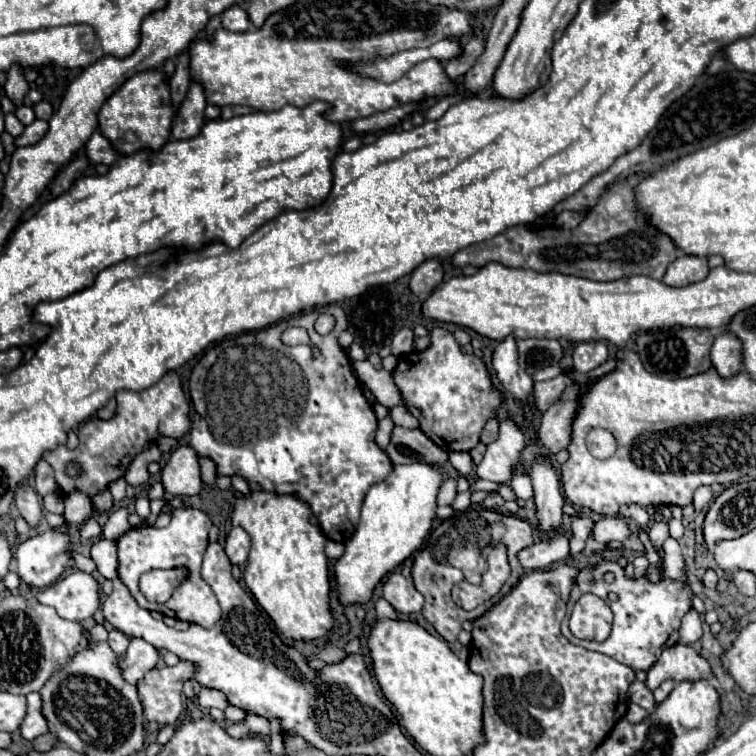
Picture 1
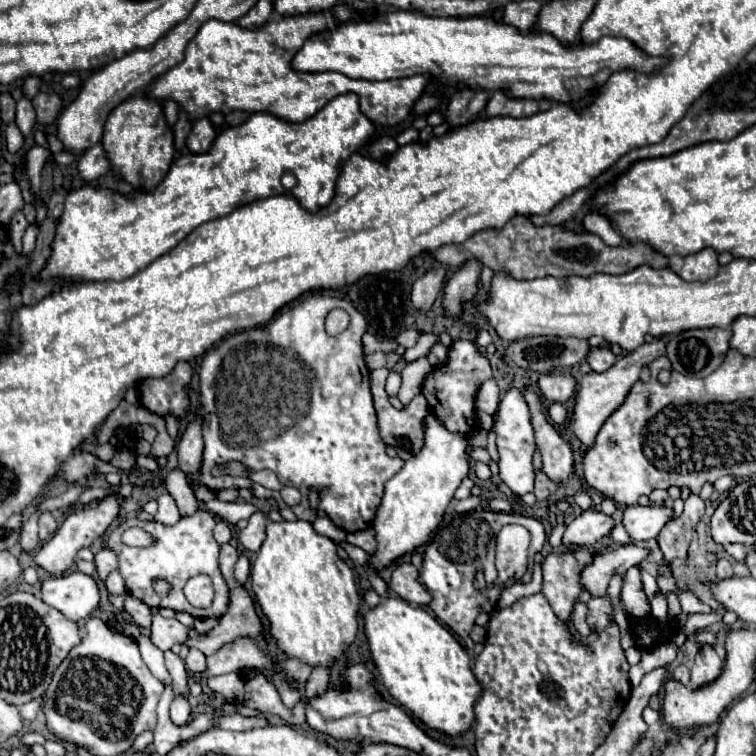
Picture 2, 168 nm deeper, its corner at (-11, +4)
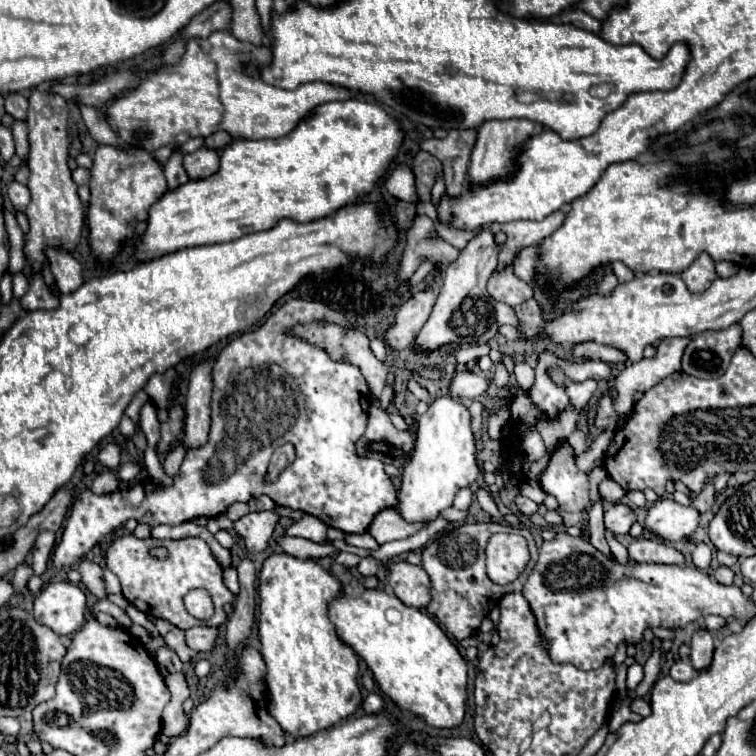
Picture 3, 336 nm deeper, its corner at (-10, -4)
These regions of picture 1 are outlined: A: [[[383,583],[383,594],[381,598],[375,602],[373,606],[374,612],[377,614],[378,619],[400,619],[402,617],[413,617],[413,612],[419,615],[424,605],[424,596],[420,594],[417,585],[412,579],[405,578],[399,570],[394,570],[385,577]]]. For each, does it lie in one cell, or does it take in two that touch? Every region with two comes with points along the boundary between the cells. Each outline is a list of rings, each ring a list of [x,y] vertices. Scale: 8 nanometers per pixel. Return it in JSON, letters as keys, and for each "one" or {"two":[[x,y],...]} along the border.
{"A":{"two":[[384,597],[392,607],[401,617]]}}

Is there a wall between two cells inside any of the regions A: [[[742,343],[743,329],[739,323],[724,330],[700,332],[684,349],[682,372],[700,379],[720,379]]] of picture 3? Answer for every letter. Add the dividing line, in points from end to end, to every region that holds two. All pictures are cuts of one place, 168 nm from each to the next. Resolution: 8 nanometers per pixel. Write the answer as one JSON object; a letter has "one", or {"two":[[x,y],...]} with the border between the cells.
{"A":"one"}

